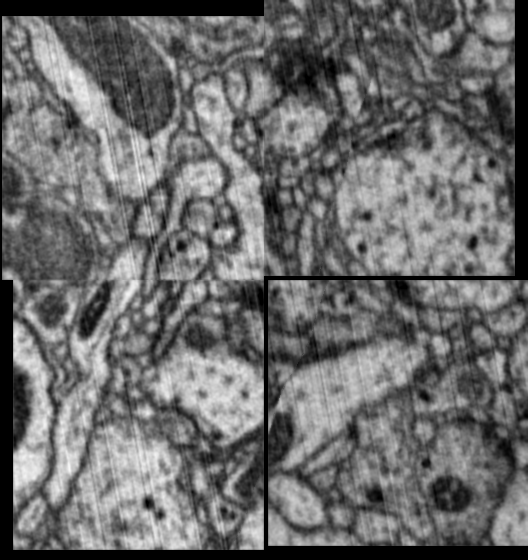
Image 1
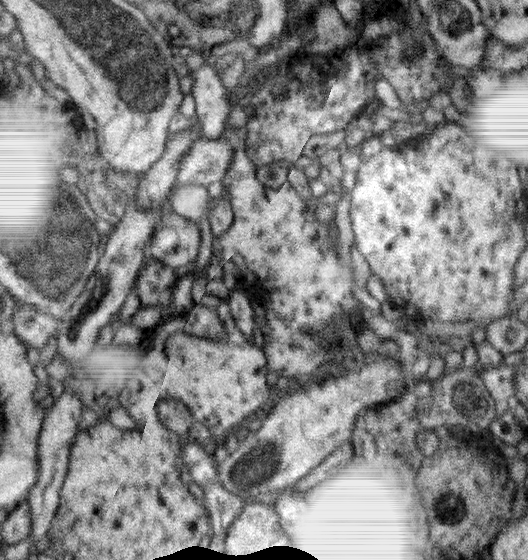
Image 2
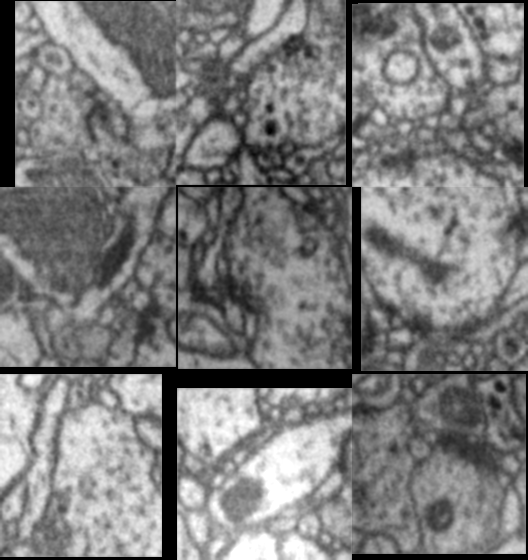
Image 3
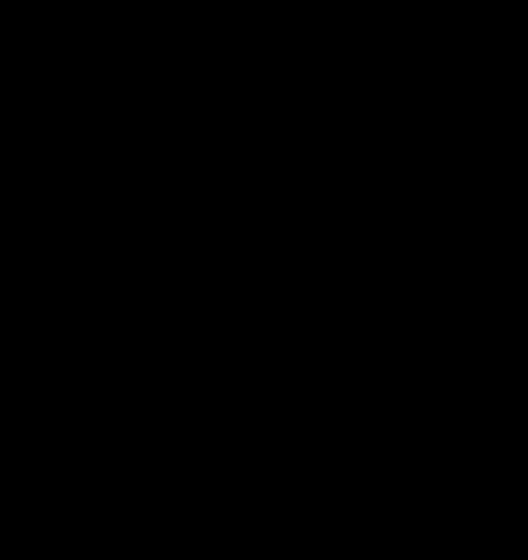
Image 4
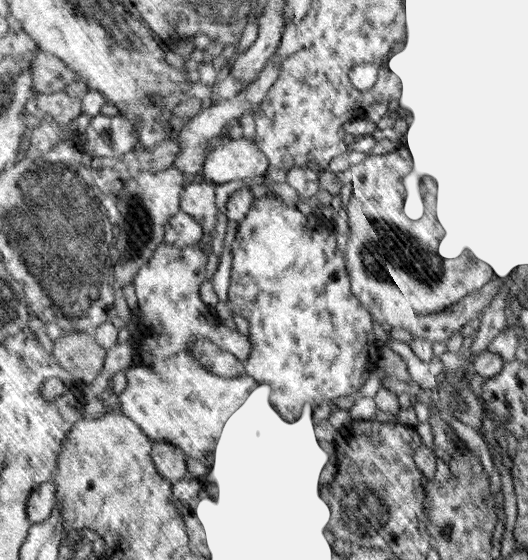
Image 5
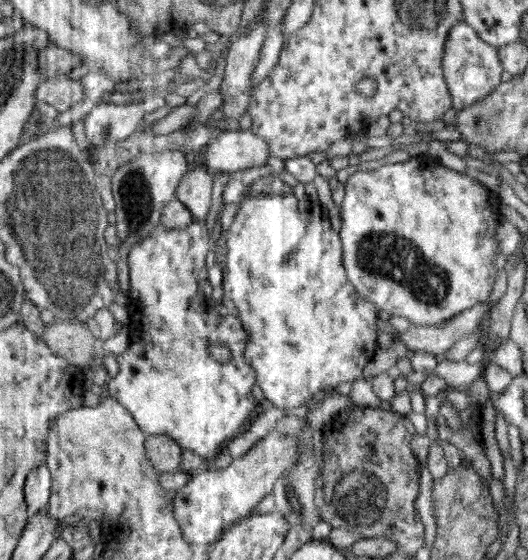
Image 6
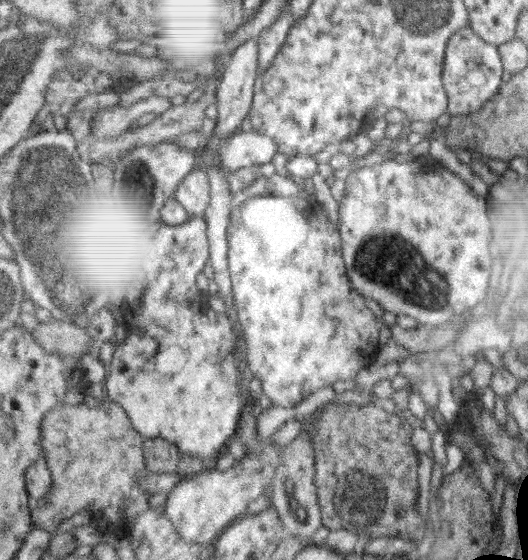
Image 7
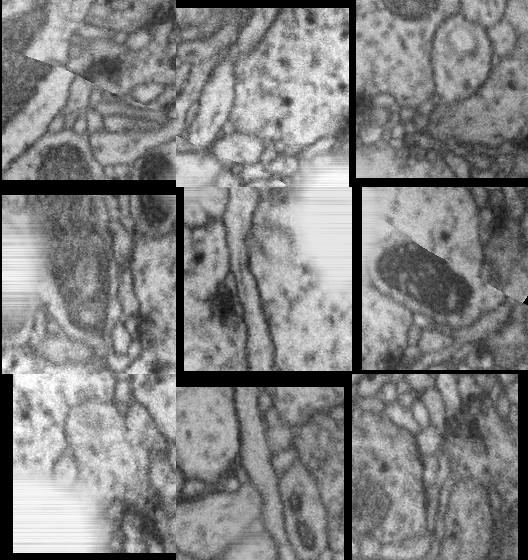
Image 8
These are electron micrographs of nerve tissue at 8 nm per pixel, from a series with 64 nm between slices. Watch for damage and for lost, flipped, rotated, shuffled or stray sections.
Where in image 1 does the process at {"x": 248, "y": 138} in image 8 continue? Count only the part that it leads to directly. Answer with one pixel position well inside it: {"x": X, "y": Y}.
{"x": 194, "y": 180}

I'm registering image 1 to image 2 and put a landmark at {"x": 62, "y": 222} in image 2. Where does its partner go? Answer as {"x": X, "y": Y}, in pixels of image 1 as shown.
{"x": 66, "y": 237}

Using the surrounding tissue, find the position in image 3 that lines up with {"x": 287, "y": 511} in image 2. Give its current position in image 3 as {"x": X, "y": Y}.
{"x": 281, "y": 539}

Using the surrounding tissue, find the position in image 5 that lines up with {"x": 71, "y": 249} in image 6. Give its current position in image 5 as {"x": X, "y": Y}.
{"x": 75, "y": 261}

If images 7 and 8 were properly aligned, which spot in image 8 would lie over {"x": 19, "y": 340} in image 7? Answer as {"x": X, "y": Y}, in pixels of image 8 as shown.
{"x": 35, "y": 354}

